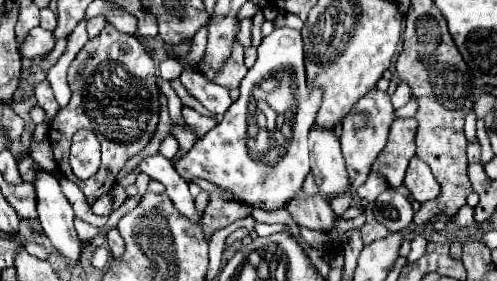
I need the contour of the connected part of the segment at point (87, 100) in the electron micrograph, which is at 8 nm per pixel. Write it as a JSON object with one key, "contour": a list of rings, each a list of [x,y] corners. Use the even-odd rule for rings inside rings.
{"contour":[[[107,25],[97,37],[89,39],[73,61],[87,61],[87,57],[93,59],[89,61],[81,77],[73,75],[71,69],[67,73],[67,81],[71,85],[71,101],[67,107],[59,109],[59,113],[51,121],[49,141],[59,171],[79,185],[79,189],[92,205],[93,199],[109,191],[119,171],[125,167],[127,159],[141,153],[155,135],[159,123],[159,87],[155,75],[157,69],[151,55],[145,51],[137,37],[117,31],[113,25]],[[79,129],[93,131],[103,147],[99,171],[85,181],[77,179],[69,167],[71,137]]]}

